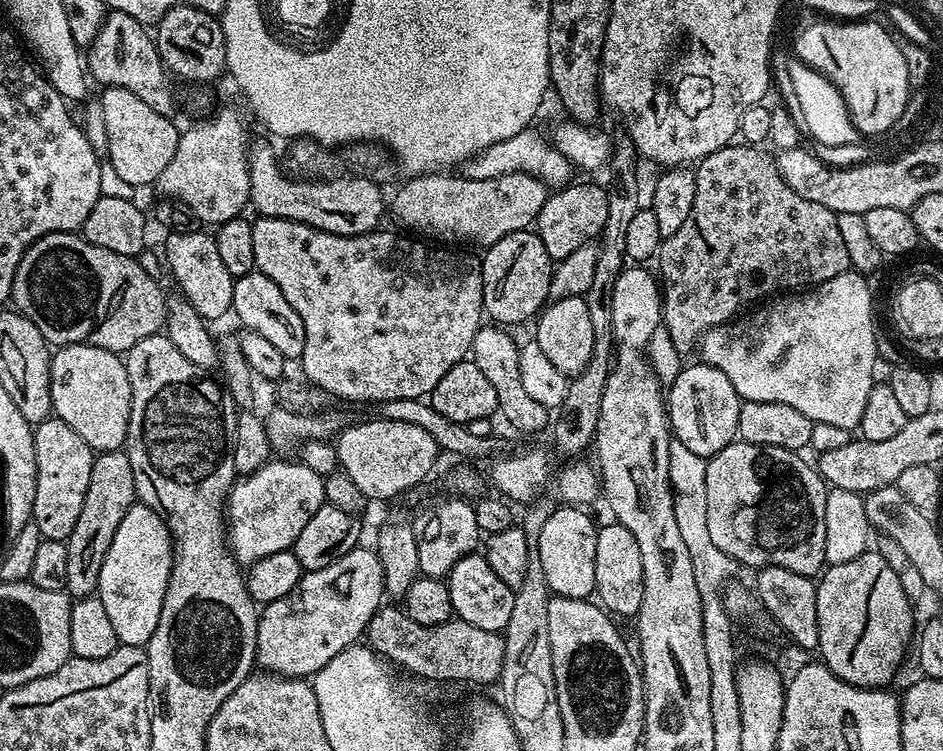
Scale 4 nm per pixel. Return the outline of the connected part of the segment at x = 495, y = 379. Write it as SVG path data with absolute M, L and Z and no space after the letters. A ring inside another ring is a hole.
M481 326L478 334L474 334L474 342L470 359L482 370L482 375L494 385L498 393L498 412L516 432L540 432L549 427L550 409L541 406L537 400L530 398L530 394L522 387L522 370L518 370L518 354L520 344L511 336L511 331L500 326Z

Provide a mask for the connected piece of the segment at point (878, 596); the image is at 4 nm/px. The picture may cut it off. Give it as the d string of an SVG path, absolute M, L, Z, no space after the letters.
M875 550L841 564L828 564L816 584L819 659L838 678L859 688L884 688L896 676L904 651L909 651L914 636L913 601L908 600L899 582L899 574Z

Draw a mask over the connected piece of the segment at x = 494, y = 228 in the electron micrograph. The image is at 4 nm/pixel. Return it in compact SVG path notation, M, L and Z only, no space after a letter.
M525 172L489 180L465 180L459 174L416 174L397 190L393 200L391 197L390 212L406 227L413 228L408 229L413 233L433 232L436 236L487 246L506 238L508 232L525 231L549 195L541 180Z

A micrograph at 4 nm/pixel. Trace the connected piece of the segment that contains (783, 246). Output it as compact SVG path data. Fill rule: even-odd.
M733 142L699 161L694 168L694 210L682 230L664 237L661 243L658 276L662 281L662 327L682 354L688 354L691 348L693 351L710 329L739 317L747 304L755 305L771 297L772 291L780 294L785 290L804 290L849 271L837 213L802 198L802 194L794 194L782 174L778 174L775 159L764 151L760 146Z

